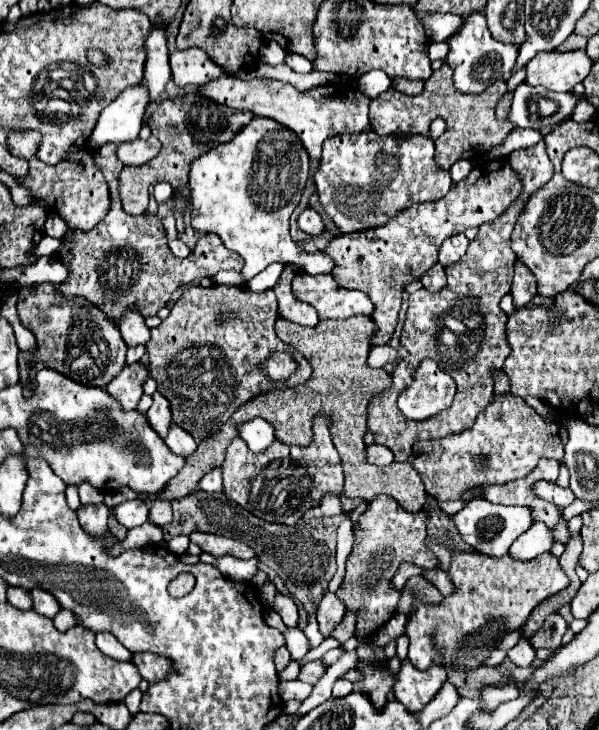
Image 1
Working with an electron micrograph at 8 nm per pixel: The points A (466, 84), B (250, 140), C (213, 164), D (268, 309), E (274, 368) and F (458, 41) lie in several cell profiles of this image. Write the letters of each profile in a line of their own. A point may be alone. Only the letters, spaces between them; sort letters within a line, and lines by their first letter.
A F
B C
D
E

